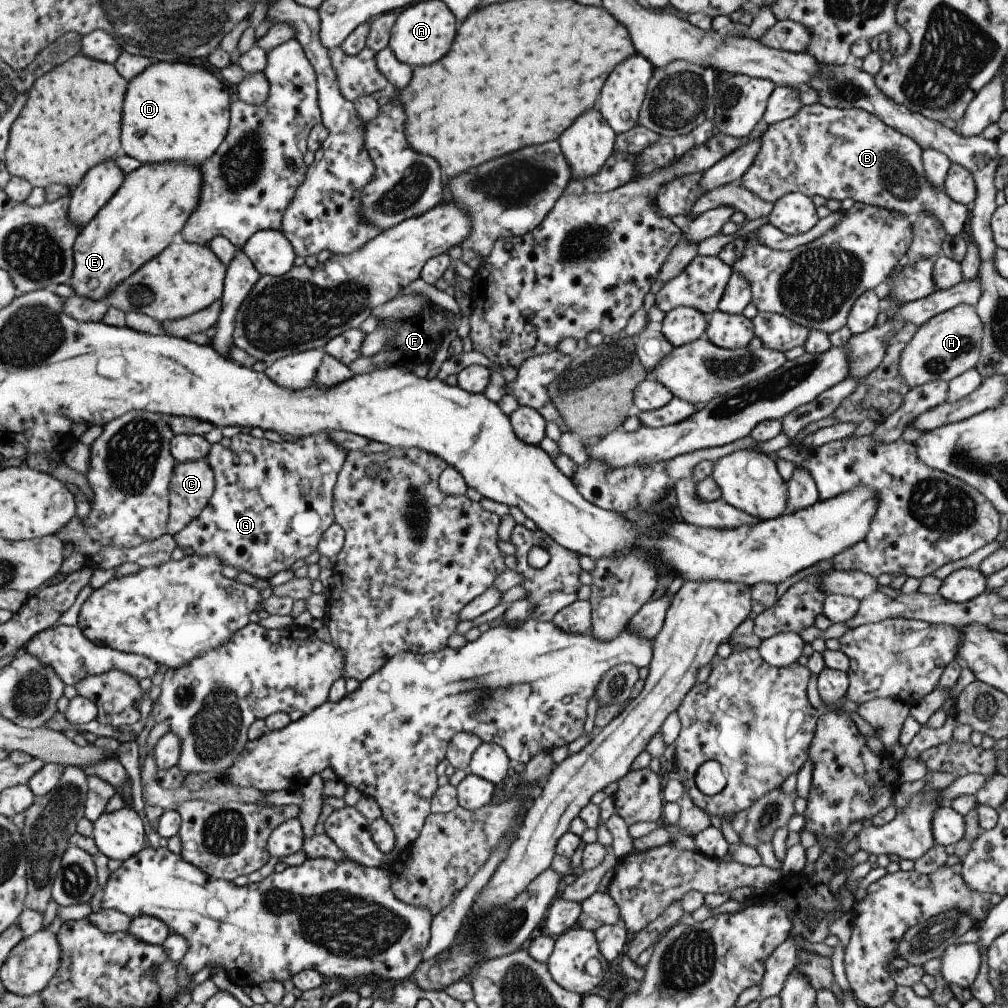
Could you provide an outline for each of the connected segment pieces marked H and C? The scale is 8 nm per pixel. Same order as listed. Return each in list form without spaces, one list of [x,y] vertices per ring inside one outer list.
[[[958,304],[933,315],[916,328],[913,338],[901,351],[898,371],[908,388],[925,384],[933,379],[946,383],[966,370],[973,369],[979,360],[982,322],[972,305]]]
[[[208,460],[175,463],[168,484],[166,533],[174,536],[191,522],[213,494],[214,476]]]

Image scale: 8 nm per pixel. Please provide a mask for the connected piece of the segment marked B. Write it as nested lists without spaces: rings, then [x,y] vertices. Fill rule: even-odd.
[[[819,102],[803,105],[793,116],[768,125],[759,139],[759,150],[737,184],[765,202],[773,204],[787,193],[801,193],[810,199],[812,196],[821,196],[825,200],[834,198],[839,202],[851,198],[854,202],[897,211],[907,217],[925,213],[935,217],[947,235],[958,235],[967,220],[965,205],[953,202],[944,187],[934,187],[925,178],[920,146],[911,137],[889,128],[866,110],[826,107]]]

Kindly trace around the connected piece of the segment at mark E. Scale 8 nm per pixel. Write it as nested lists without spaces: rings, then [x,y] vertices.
[[[165,161],[157,164],[143,163],[139,168],[132,170],[129,174],[124,176],[123,182],[119,188],[113,193],[113,196],[98,210],[98,213],[86,224],[83,225],[81,230],[77,233],[72,246],[72,273],[71,288],[74,290],[73,295],[89,297],[94,301],[105,300],[106,294],[116,286],[117,283],[124,281],[130,274],[133,274],[140,266],[143,266],[150,258],[157,256],[171,241],[179,236],[179,232],[189,215],[197,208],[202,187],[202,172],[200,166],[197,168],[195,165],[185,161]]]

